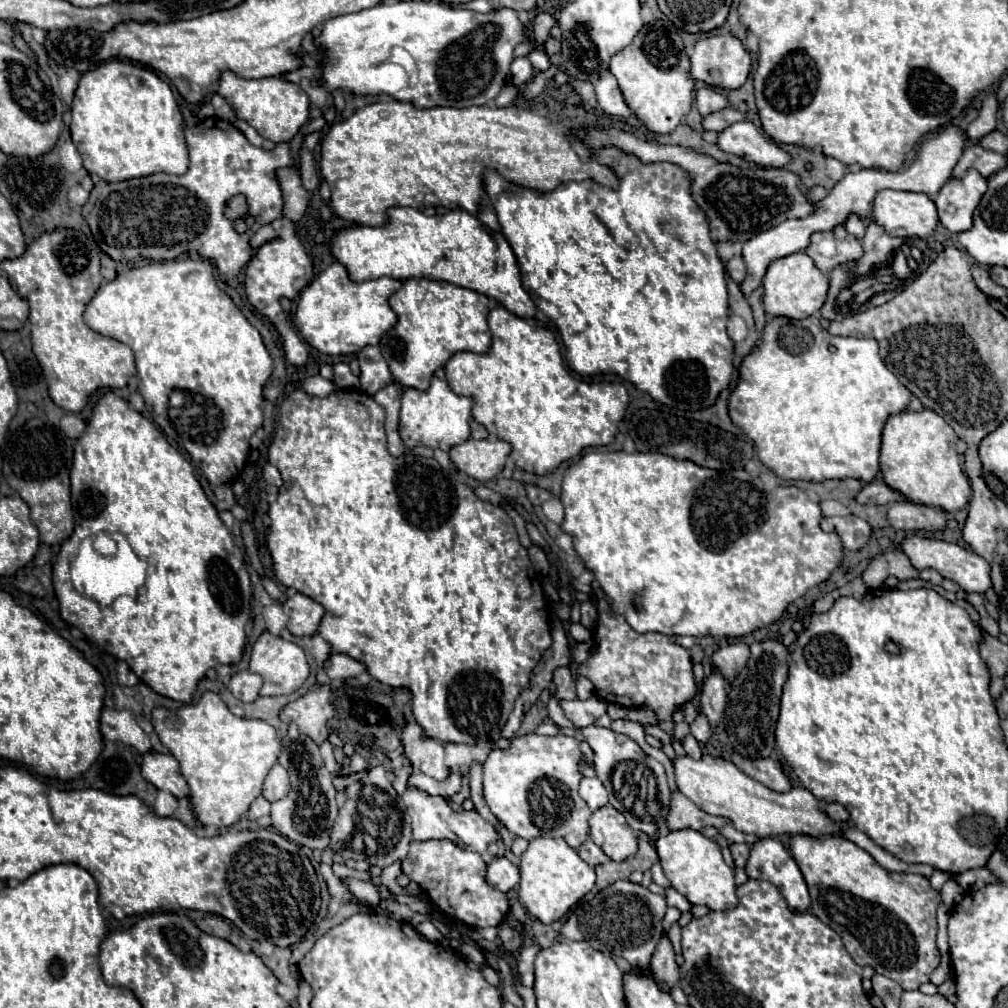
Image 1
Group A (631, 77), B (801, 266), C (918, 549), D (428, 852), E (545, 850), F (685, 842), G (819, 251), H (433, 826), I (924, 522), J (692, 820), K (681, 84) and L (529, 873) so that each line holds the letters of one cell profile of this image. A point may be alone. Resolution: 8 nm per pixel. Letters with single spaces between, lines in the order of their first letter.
A K
B
C
D
E L
F
G
H
I
J

